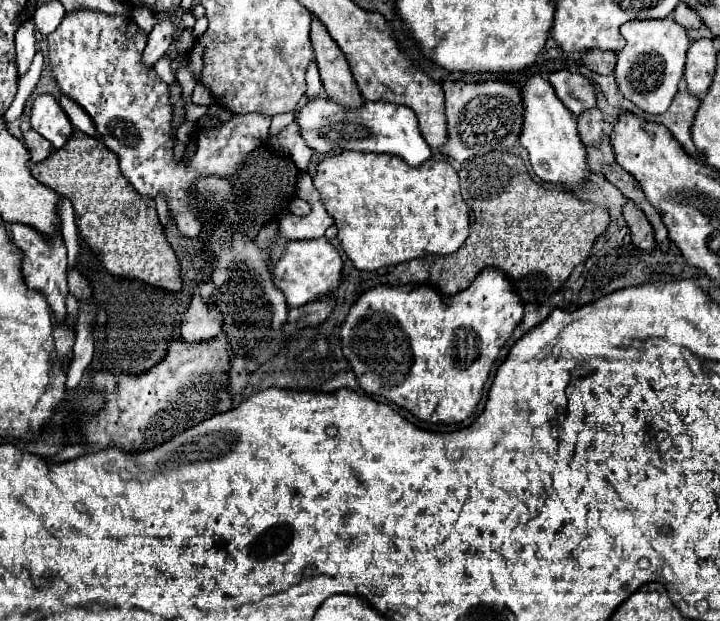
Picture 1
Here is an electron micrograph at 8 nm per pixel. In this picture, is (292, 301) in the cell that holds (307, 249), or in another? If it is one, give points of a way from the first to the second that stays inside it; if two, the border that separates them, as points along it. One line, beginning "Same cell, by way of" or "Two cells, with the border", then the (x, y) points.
Same cell, by way of (307, 282)

